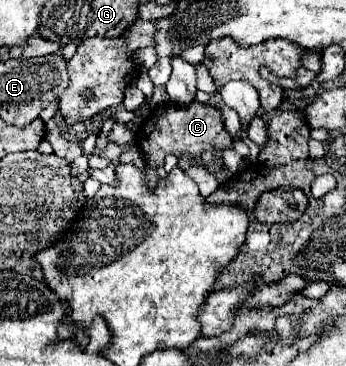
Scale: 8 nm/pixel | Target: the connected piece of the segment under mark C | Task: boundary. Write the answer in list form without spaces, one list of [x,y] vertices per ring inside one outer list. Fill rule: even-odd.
[[[191,103],[189,107],[177,107],[177,105],[161,105],[155,107],[147,119],[139,125],[137,133],[135,133],[135,143],[143,153],[145,159],[145,185],[149,189],[155,189],[159,175],[157,175],[157,167],[163,165],[165,155],[187,155],[191,159],[195,159],[199,165],[203,165],[205,169],[219,171],[223,167],[217,151],[221,149],[231,149],[231,135],[225,131],[223,125],[223,117],[221,113],[211,107],[211,105],[203,105],[203,103]]]

